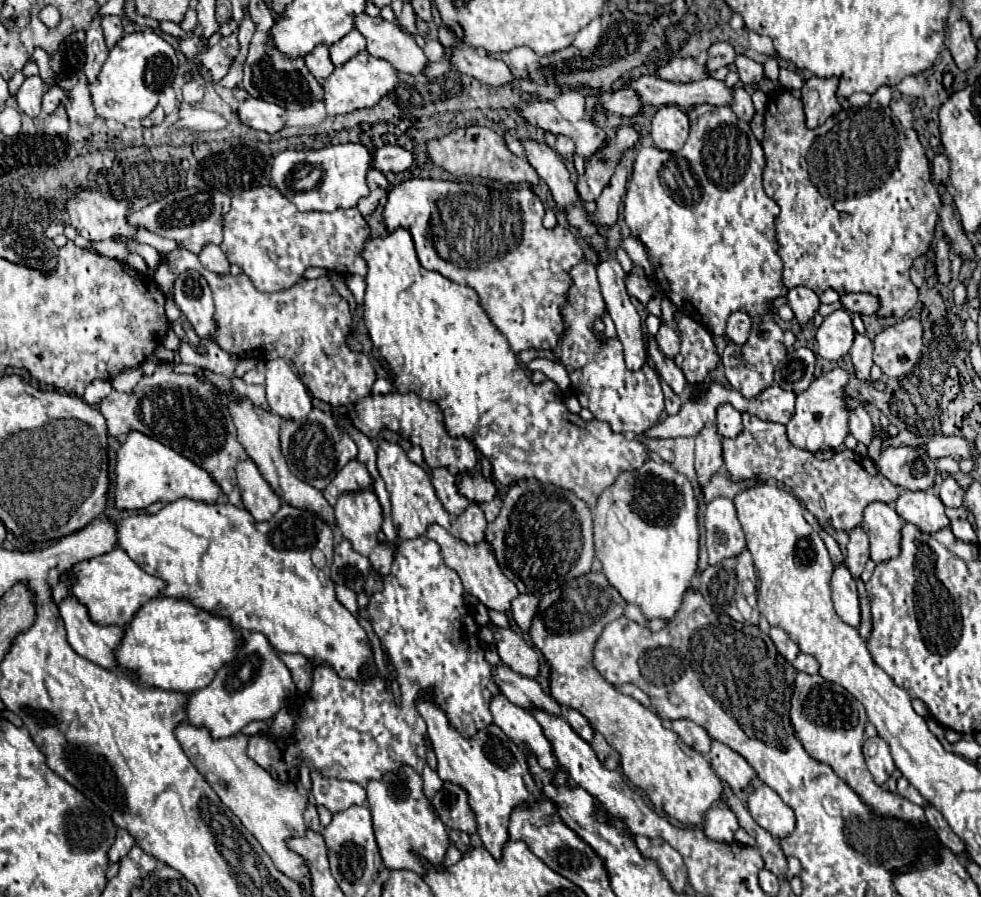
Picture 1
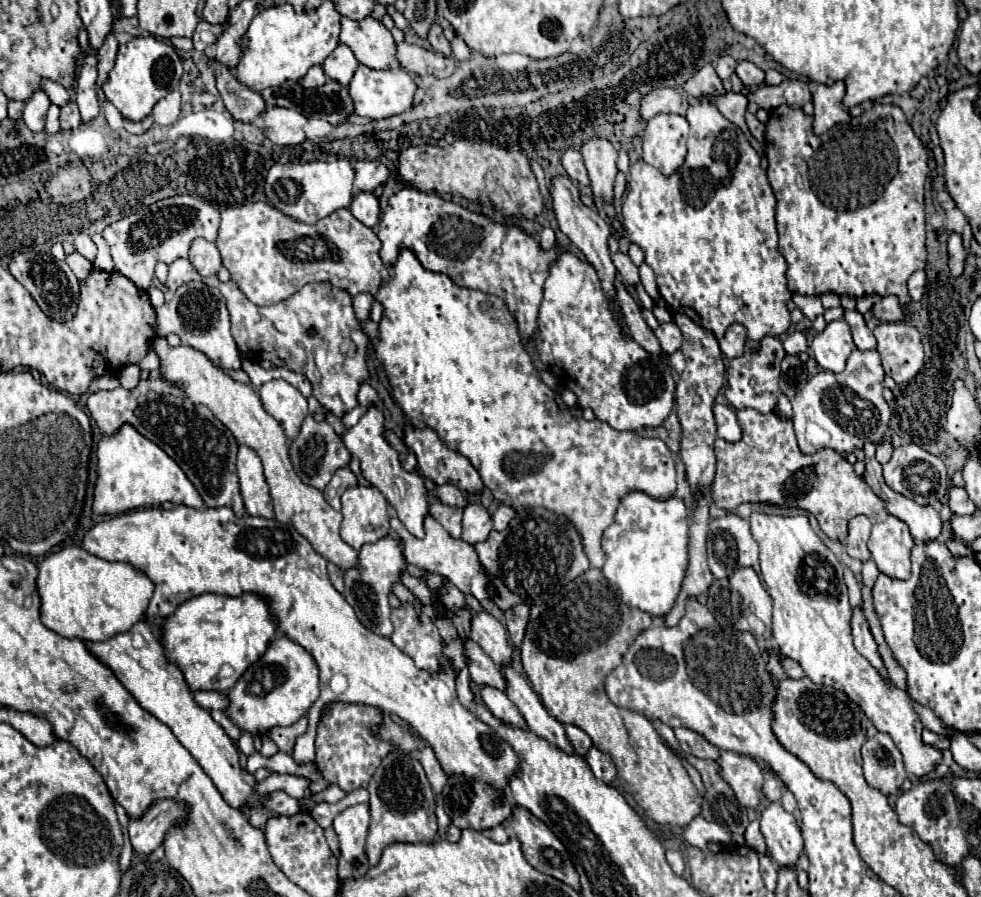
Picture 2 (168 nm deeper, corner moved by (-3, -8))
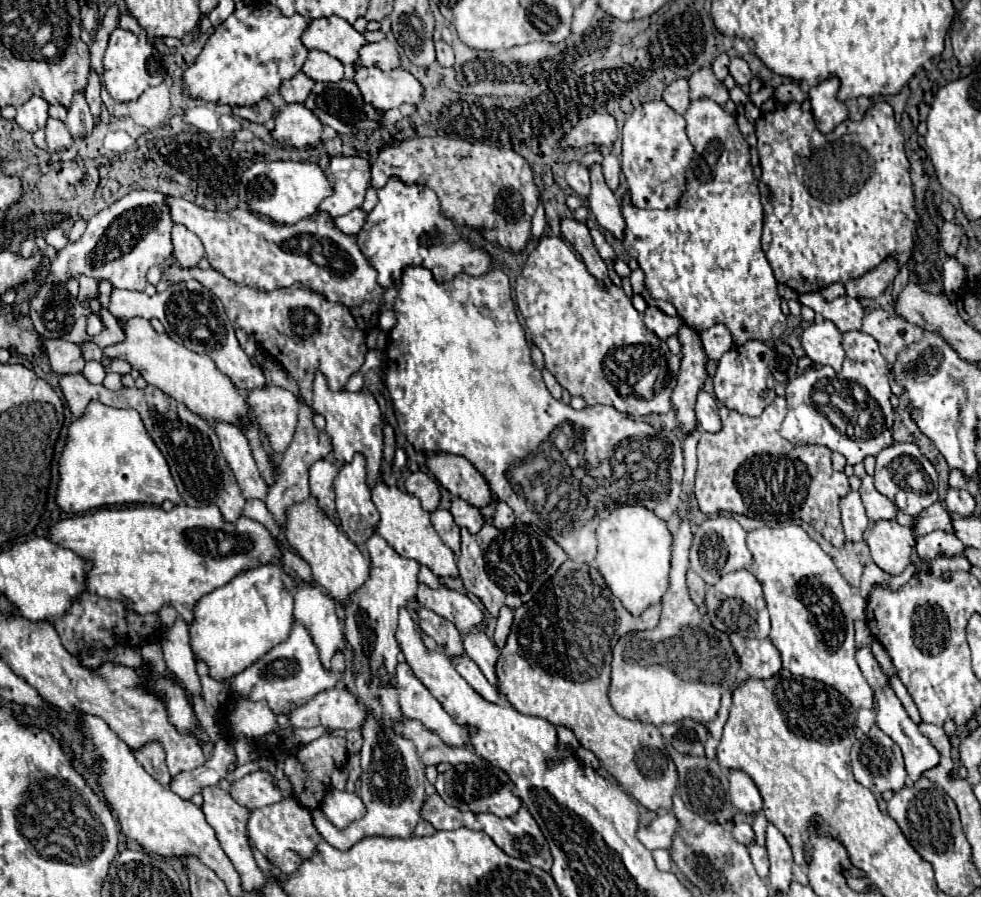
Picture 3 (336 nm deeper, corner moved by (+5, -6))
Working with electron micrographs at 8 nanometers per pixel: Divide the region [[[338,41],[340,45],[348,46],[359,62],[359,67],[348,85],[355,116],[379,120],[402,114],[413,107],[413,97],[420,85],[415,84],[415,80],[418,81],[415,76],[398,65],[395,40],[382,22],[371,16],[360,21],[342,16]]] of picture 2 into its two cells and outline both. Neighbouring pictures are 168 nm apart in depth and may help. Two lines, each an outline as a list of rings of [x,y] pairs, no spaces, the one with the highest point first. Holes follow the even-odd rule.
[[[342,16],[340,20],[340,34],[338,34],[340,45],[348,46],[353,52],[355,59],[359,65],[367,66],[375,70],[398,70],[401,65],[398,65],[396,55],[396,43],[391,33],[382,22],[368,16],[363,20],[352,20],[346,16]]]
[[[359,65],[348,85],[349,94],[354,103],[354,115],[369,117],[372,120],[390,118],[402,114],[412,106],[415,93],[420,85],[415,84],[415,76],[405,70],[375,70]]]

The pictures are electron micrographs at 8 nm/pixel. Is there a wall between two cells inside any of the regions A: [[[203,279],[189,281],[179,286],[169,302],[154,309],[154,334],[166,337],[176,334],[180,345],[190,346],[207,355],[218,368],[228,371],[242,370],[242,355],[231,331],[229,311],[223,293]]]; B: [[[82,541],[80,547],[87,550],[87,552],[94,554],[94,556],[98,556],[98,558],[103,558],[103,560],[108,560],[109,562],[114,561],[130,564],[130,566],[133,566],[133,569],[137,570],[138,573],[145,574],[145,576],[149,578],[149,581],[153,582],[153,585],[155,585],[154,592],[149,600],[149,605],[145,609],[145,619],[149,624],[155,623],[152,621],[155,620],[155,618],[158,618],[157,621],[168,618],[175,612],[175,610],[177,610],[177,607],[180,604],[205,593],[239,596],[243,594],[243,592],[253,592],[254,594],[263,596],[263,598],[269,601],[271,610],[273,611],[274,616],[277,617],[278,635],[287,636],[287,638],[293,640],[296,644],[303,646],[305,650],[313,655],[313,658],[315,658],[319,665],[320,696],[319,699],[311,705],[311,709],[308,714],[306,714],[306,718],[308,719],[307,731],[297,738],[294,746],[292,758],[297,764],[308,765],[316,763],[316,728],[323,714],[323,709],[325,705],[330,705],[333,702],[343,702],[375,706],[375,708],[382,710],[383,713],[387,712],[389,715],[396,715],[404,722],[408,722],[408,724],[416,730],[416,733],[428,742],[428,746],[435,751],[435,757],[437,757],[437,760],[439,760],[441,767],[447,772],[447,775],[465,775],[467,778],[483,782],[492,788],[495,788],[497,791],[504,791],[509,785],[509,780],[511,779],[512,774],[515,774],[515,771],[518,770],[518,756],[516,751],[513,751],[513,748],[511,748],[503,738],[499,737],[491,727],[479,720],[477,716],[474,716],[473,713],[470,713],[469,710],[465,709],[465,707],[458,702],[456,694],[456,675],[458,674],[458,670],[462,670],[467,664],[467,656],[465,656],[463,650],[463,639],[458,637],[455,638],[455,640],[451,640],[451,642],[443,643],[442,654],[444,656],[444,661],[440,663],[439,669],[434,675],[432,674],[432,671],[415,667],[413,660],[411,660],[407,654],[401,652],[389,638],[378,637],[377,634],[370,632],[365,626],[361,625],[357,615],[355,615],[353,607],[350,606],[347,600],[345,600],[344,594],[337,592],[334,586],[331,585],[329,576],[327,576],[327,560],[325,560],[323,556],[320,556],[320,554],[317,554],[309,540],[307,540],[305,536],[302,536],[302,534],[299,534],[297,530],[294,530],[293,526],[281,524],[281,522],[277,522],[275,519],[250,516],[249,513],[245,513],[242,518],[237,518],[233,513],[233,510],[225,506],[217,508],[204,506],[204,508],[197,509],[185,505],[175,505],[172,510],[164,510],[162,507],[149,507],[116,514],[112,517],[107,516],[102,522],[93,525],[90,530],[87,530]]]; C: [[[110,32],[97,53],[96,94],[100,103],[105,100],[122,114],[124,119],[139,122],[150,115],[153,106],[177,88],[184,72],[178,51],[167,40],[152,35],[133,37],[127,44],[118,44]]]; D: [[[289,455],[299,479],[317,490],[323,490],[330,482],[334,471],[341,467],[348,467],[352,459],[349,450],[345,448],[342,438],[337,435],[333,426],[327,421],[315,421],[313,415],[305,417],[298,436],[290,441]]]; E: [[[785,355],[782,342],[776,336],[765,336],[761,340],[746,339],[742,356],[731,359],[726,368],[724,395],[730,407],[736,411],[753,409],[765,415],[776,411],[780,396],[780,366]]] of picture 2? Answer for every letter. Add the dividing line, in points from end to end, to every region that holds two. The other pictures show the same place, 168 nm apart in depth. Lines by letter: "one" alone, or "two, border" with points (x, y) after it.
A: one
B: one
C: two, border (119, 44), (112, 68), (101, 87), (106, 99)
D: one
E: one

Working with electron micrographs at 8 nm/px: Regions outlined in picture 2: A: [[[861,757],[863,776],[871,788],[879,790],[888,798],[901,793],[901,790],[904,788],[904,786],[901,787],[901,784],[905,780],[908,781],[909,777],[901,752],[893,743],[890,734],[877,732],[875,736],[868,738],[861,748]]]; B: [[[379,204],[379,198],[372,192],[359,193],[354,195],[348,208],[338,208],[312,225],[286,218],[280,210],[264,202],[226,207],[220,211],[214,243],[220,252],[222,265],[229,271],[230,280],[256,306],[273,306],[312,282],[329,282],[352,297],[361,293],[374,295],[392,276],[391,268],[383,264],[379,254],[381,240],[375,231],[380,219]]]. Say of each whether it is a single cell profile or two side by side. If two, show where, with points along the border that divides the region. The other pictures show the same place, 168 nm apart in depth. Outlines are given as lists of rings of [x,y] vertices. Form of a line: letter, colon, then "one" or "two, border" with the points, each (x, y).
A: one
B: two, border (348, 208), (352, 215), (374, 229)

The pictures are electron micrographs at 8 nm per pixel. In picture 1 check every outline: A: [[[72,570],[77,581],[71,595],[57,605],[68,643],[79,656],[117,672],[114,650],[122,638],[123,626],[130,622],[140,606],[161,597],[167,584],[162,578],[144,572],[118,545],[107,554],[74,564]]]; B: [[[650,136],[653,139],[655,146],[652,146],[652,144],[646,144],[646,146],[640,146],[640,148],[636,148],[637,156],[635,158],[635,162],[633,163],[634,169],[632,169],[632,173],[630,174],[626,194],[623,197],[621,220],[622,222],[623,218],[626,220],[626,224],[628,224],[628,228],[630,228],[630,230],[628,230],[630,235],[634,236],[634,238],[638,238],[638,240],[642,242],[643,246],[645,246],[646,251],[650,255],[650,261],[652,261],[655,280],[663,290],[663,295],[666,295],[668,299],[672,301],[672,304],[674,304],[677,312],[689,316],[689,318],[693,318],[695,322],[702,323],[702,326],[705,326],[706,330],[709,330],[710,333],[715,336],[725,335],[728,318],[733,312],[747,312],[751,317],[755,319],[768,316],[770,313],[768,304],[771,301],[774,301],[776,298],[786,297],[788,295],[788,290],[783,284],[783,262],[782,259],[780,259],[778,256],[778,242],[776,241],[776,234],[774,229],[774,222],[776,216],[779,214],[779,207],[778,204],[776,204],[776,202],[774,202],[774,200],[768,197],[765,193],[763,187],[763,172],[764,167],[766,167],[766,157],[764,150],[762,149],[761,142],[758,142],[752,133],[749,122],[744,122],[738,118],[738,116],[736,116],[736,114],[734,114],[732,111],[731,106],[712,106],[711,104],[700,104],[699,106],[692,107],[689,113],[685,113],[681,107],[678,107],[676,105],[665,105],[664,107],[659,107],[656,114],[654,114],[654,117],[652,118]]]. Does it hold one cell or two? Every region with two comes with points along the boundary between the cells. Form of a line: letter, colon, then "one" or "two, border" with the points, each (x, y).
A: two, border (71, 595), (77, 597), (86, 606), (89, 615), (98, 623), (113, 623), (122, 627)
B: two, border (687, 113), (689, 130), (681, 147), (676, 151), (667, 151), (655, 146)

